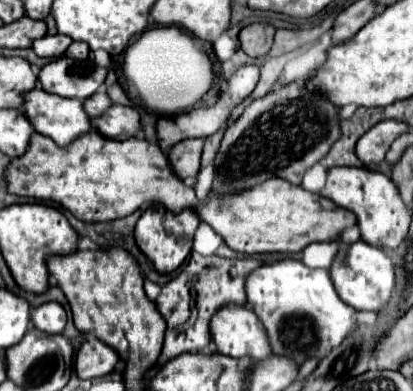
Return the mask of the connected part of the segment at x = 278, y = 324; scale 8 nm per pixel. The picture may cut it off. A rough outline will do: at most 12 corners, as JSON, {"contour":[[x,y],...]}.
{"contour":[[296,259],[252,271],[272,351],[322,359],[358,327],[330,273]]}

